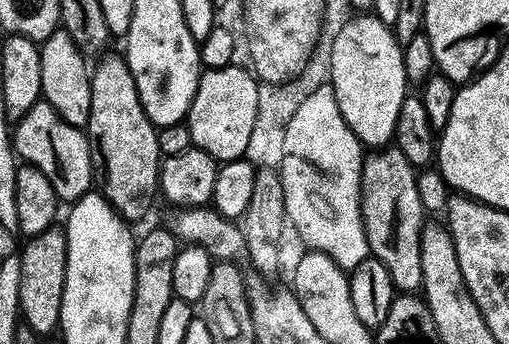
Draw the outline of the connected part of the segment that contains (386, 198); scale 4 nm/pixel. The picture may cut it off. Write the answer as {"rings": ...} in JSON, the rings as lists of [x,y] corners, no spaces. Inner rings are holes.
{"rings":[[[396,147],[371,152],[365,158],[362,171],[362,218],[373,260],[388,267],[388,275],[392,275],[392,283],[399,294],[417,294],[424,279],[422,232],[427,227],[428,214],[420,199],[418,173]]]}

